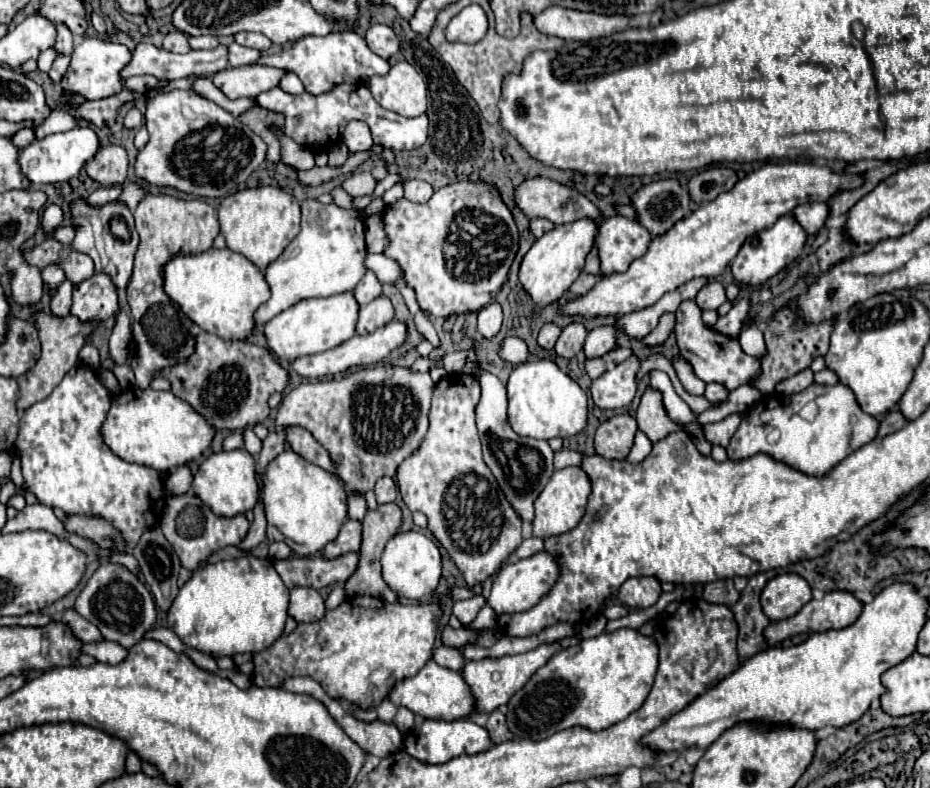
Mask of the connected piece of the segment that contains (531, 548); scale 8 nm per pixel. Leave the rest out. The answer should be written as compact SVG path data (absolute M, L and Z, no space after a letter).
M528 537L520 543L520 547L514 551L514 557L516 559L522 559L522 557L530 557L534 553L538 553L540 549L544 549L544 541L538 539L538 537Z

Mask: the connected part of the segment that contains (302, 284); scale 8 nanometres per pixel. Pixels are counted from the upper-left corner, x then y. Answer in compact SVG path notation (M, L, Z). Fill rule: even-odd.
M316 199L302 201L302 231L264 273L272 289L272 297L256 311L258 327L266 325L272 317L302 299L352 291L368 271L364 265L366 255L364 223L358 211L342 209L336 203L322 205Z

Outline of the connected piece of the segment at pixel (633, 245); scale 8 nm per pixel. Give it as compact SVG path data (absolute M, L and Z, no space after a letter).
M616 215L602 221L596 235L600 273L624 273L634 259L642 257L648 251L650 241L652 235L634 219Z

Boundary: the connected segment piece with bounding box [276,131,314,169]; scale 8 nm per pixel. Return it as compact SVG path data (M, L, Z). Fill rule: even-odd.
M276 131L276 133L280 135L280 141L282 141L282 163L284 165L290 165L294 169L310 169L310 167L314 167L314 155L308 149L294 143L282 131Z

